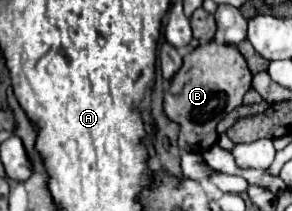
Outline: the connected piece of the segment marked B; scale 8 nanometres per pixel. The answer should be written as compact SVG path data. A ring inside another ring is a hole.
M206 42L190 50L182 58L182 68L170 80L170 88L164 92L164 112L180 126L178 146L186 152L206 152L218 142L216 126L242 104L242 96L248 92L252 74L246 66L244 56L236 46L218 42Z

